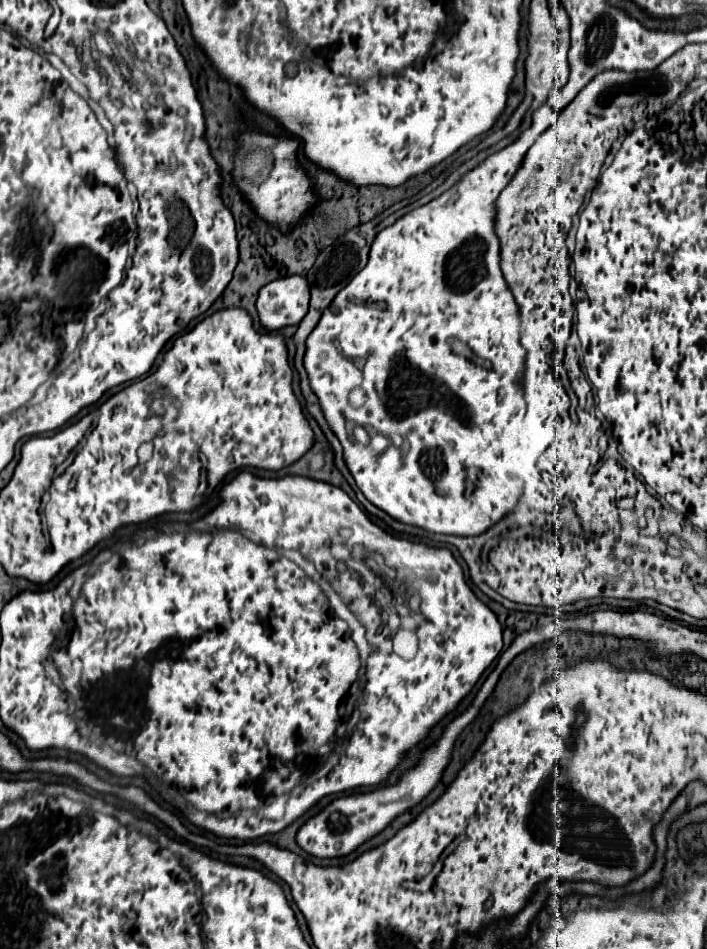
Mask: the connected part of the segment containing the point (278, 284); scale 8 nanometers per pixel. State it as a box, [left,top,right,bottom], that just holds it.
[256,275,310,329]

